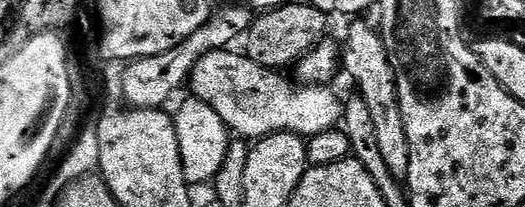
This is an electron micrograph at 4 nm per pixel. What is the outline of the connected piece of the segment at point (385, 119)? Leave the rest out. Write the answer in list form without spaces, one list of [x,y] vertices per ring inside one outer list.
[[[362,19],[350,29],[350,34],[344,41],[344,52],[340,61],[350,72],[352,80],[358,84],[357,96],[368,103],[368,112],[372,115],[372,123],[376,126],[376,143],[380,146],[380,155],[384,155],[384,163],[388,163],[388,171],[394,177],[405,179],[408,175],[408,163],[410,162],[410,148],[408,147],[408,131],[404,131],[404,119],[400,115],[400,103],[398,102],[398,88],[396,87],[396,75],[392,71],[392,63],[388,59],[388,51],[382,42],[382,34],[377,28],[365,25]]]

